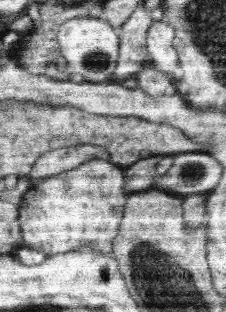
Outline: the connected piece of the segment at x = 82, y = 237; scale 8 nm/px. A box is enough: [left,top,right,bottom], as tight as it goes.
[18,159,126,257]

